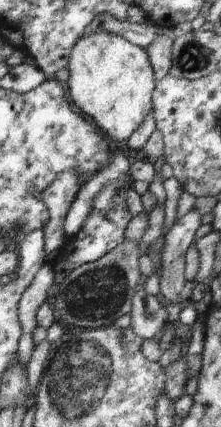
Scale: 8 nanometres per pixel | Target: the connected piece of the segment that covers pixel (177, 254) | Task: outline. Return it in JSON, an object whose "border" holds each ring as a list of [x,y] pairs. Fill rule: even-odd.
{"border":[[[189,211],[177,225],[165,235],[165,253],[161,257],[161,293],[169,299],[171,305],[187,305],[189,283],[187,283],[187,251],[205,231],[201,225],[201,215]]]}

